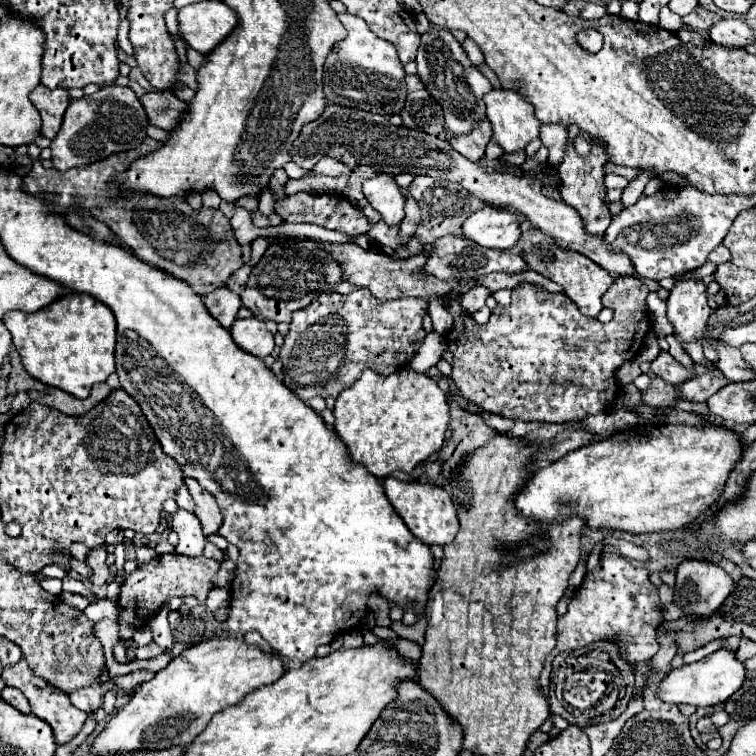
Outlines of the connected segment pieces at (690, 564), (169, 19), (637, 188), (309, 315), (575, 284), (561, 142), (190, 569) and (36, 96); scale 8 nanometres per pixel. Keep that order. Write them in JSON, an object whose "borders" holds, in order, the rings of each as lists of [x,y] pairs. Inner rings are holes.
{"borders":[[[[688,558],[678,566],[676,572],[676,586],[674,586],[674,604],[684,610],[686,616],[698,616],[698,618],[710,618],[712,614],[722,608],[726,598],[734,592],[736,584],[734,580],[714,562],[710,560],[698,560]]],[[[172,7],[168,12],[165,14],[166,26],[170,33],[176,35],[180,40],[182,40],[182,36],[179,36],[179,26],[177,20],[177,13],[175,7]]],[[[642,172],[642,174],[638,174],[638,176],[624,188],[624,192],[622,192],[622,204],[624,204],[624,206],[634,204],[634,202],[642,196],[642,190],[644,190],[644,186],[648,184],[650,178],[652,178],[650,172]]],[[[358,288],[350,294],[328,292],[322,294],[314,304],[302,308],[302,312],[294,312],[290,322],[290,332],[284,338],[284,346],[280,348],[280,360],[284,366],[284,384],[292,392],[302,392],[304,396],[338,396],[344,388],[352,386],[364,368],[390,368],[392,372],[402,370],[416,354],[424,342],[426,330],[422,328],[422,320],[426,316],[426,300],[424,298],[400,298],[400,300],[378,300],[370,296],[364,288]]],[[[528,220],[520,224],[520,230],[522,230],[522,236],[520,236],[518,244],[510,252],[522,256],[526,260],[526,264],[528,264],[530,270],[536,270],[542,276],[558,282],[564,288],[564,294],[580,308],[580,312],[584,316],[598,318],[600,310],[604,308],[602,296],[604,296],[606,288],[612,286],[614,278],[604,268],[600,268],[590,258],[586,258],[584,254],[560,248],[558,244],[554,244],[554,240],[550,240],[550,236],[546,236],[544,232],[540,232],[538,228],[534,228]]],[[[544,124],[542,132],[540,132],[540,140],[550,150],[548,166],[558,168],[562,162],[562,156],[564,156],[566,142],[568,142],[568,130],[562,128],[560,124]]],[[[162,554],[136,568],[136,572],[124,580],[120,590],[120,620],[128,622],[134,628],[142,628],[148,624],[150,616],[160,608],[166,598],[172,596],[196,596],[202,606],[206,606],[206,598],[214,588],[214,578],[220,570],[220,562],[198,556],[180,556],[180,554]]],[[[40,84],[40,86],[34,88],[30,100],[32,100],[32,104],[36,106],[36,110],[42,116],[42,130],[40,130],[40,134],[46,136],[48,140],[54,140],[58,130],[60,130],[60,126],[62,126],[64,112],[66,112],[66,108],[70,104],[68,92],[64,88],[50,90],[44,84]]]]}

